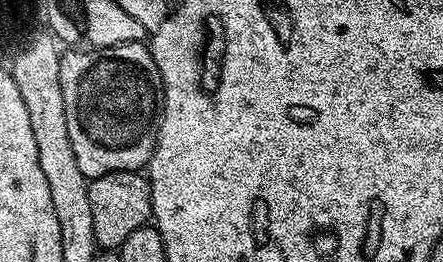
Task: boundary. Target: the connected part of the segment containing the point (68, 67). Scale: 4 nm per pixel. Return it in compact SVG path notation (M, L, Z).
M144 41L124 42L118 46L109 46L106 50L96 48L69 48L62 53L59 64L59 88L63 88L63 108L67 108L67 132L71 135L71 148L75 152L75 160L79 163L79 172L87 179L98 178L110 174L112 170L136 170L148 167L149 157L157 143L157 120L161 109L161 73Z

